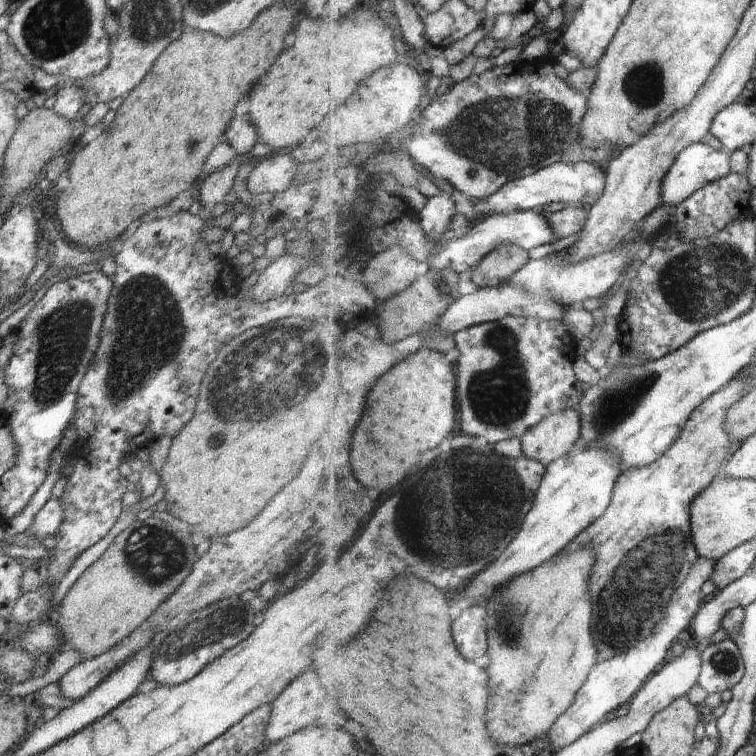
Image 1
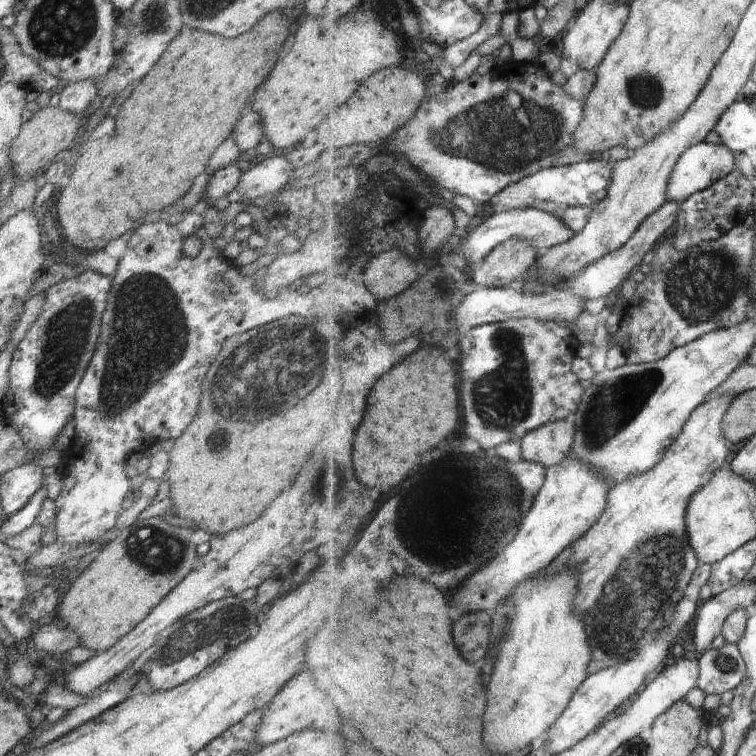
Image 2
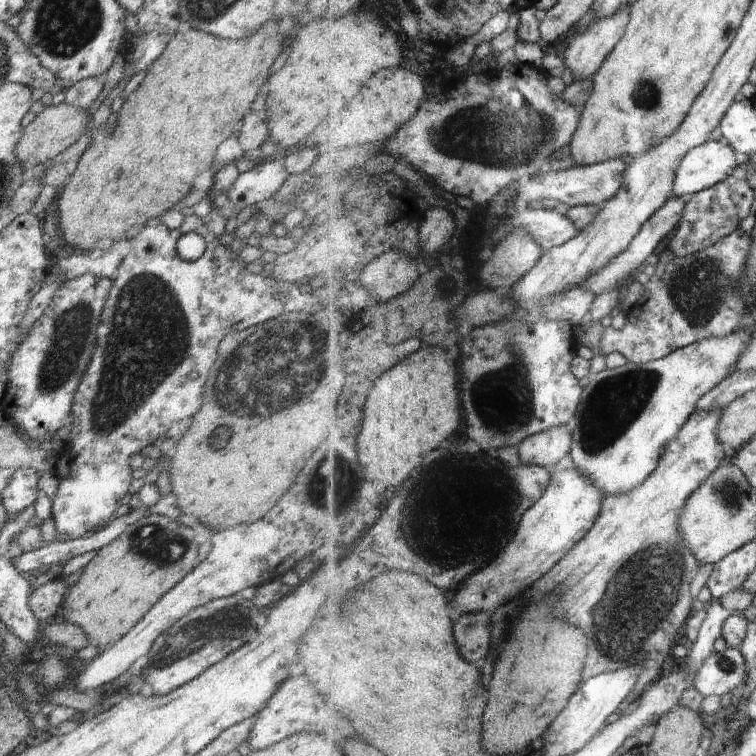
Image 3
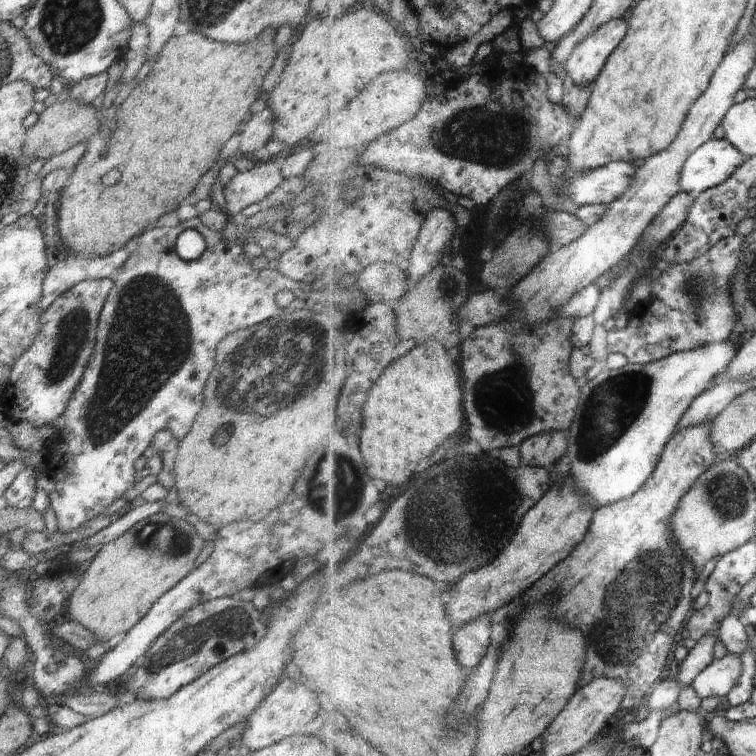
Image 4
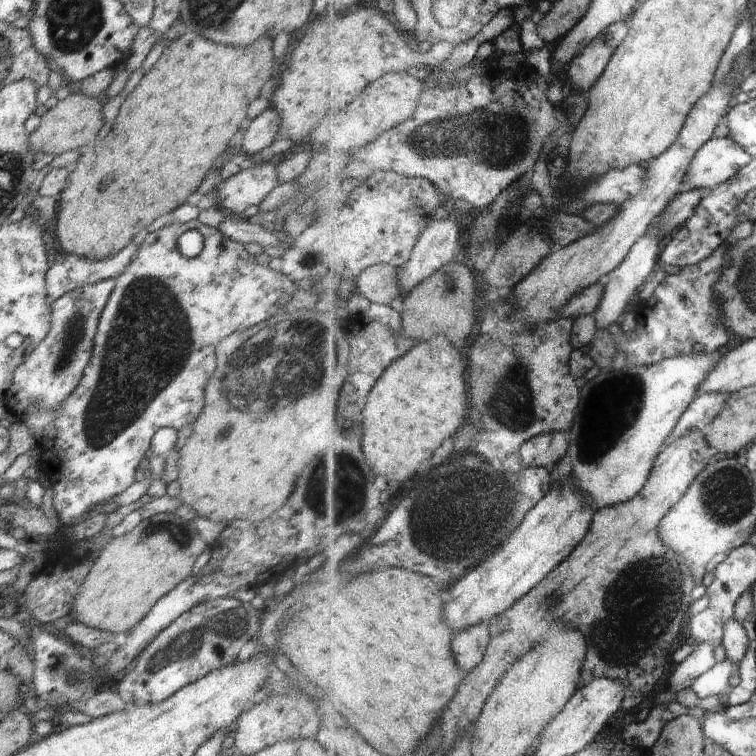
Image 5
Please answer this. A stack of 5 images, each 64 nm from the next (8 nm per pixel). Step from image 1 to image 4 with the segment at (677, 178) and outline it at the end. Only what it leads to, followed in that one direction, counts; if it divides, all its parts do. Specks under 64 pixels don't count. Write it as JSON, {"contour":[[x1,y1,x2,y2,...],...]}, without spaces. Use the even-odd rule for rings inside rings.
{"contour":[[714,137,696,150,692,158,688,158,687,165,684,166,684,176,680,180,682,192,699,195,720,186,734,177,747,159,743,151,730,140]]}

